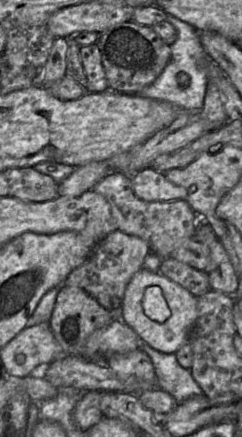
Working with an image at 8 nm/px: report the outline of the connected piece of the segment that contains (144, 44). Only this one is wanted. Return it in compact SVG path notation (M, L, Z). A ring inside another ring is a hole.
M129 21L117 24L99 35L97 45L109 89L112 91L138 94L154 83L171 58L170 46L150 26Z

